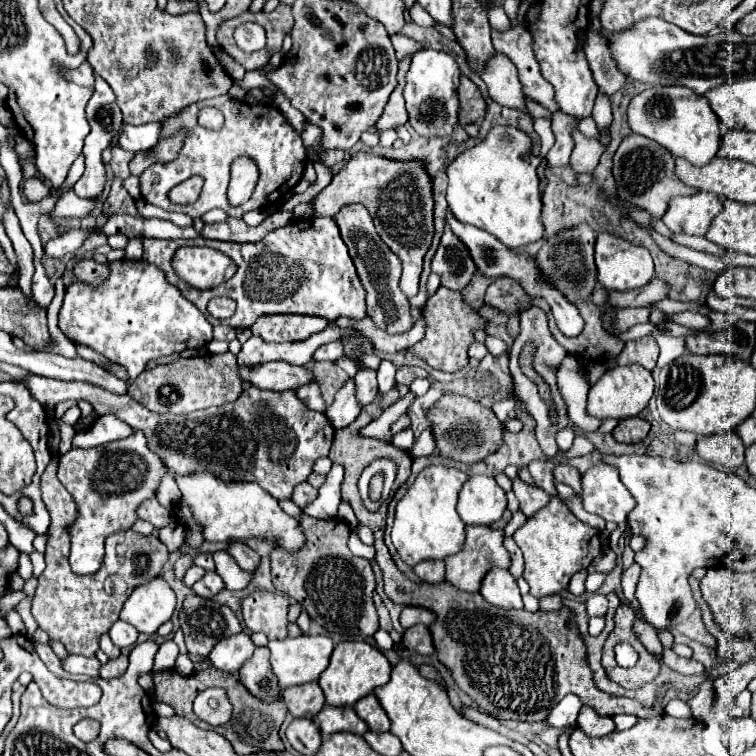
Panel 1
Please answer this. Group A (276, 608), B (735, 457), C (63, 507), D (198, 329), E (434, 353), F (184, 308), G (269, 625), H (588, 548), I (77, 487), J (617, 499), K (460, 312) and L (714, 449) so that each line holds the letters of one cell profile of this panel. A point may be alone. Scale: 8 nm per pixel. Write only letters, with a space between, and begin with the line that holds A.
A G
B L
C
D F
E K
H
I
J

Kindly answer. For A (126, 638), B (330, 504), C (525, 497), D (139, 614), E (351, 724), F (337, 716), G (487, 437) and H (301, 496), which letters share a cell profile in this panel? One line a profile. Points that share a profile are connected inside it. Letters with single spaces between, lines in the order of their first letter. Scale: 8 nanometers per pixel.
A
B
C
D
E F
G
H

